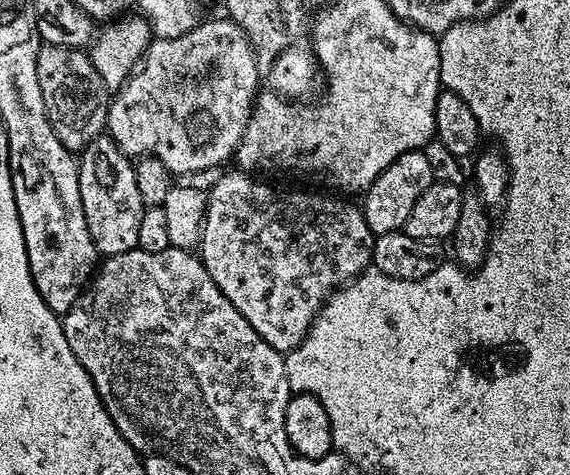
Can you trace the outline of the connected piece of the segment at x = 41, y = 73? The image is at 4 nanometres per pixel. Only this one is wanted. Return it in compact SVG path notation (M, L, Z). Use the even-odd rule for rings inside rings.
M43 44L37 53L37 75L47 120L63 148L80 152L91 140L102 137L109 121L111 91L84 49Z

